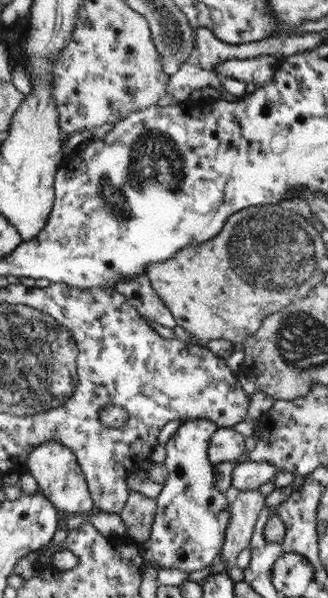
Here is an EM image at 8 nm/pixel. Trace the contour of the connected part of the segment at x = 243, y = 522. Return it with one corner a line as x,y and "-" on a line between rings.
258,490
239,491
236,500
231,503
229,529
221,557
222,561
226,561
224,572
235,567
238,554
249,545
257,517
264,507
265,497

